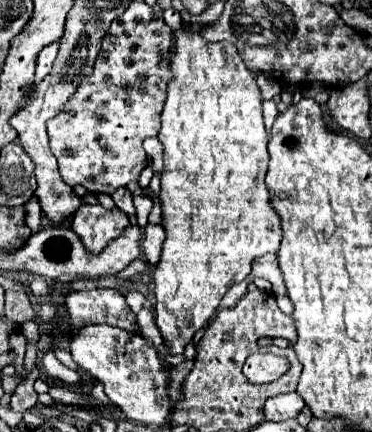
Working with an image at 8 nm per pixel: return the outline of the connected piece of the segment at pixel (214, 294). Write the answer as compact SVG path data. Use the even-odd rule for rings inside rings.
M193 27L191 31L183 31L179 29L175 33L177 45L175 45L175 53L171 53L171 71L175 73L175 79L169 83L167 87L167 99L165 99L165 107L161 113L161 129L159 129L159 141L163 143L163 159L165 159L165 167L163 167L163 175L161 175L161 191L159 191L159 201L161 201L161 213L163 213L163 227L167 233L167 239L163 243L161 249L161 257L159 263L155 267L153 273L153 283L155 283L155 323L161 331L163 337L163 345L169 349L171 355L183 353L185 347L193 341L193 335L207 327L209 321L213 319L213 313L217 311L223 295L227 293L227 289L237 283L243 281L253 267L253 261L259 259L261 255L269 253L269 251L277 251L279 243L281 243L281 225L279 225L279 217L275 213L275 209L269 203L269 189L265 187L263 179L267 173L267 163L269 163L269 153L267 153L267 143L269 143L269 135L265 131L263 125L263 113L261 113L261 93L259 87L255 83L255 75L247 71L241 55L237 53L237 49L231 43L207 43L199 31Z

